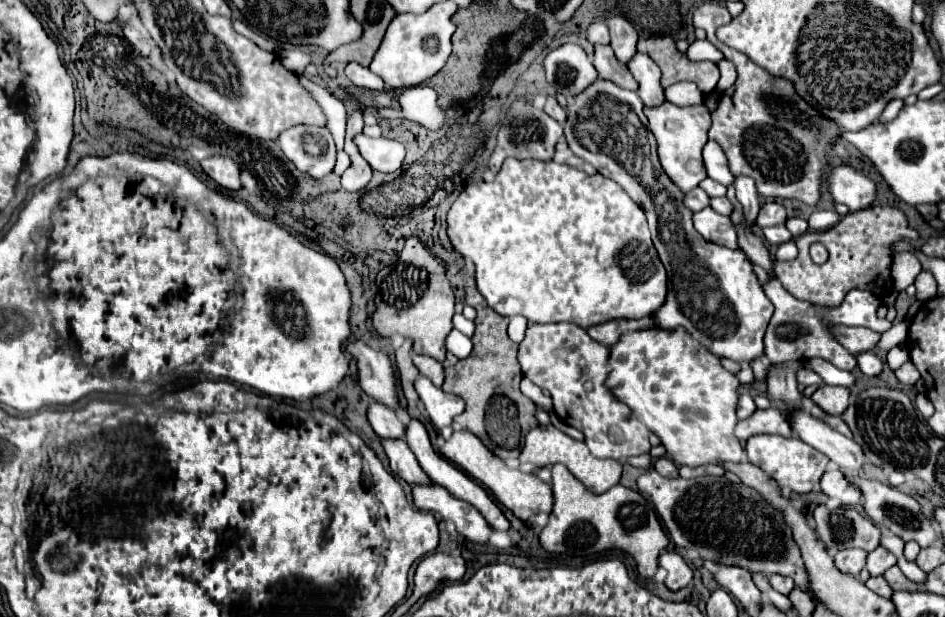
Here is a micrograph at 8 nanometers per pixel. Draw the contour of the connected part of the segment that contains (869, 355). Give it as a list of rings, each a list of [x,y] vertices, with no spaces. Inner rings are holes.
[[[861,352],[855,356],[857,366],[865,376],[879,376],[883,372],[883,360],[875,352]]]

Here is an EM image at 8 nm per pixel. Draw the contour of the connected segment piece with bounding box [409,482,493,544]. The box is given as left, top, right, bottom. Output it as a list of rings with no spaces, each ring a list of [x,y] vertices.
[[[437,482],[409,484],[409,486],[411,486],[413,502],[419,510],[437,512],[441,514],[441,518],[453,520],[457,532],[471,542],[477,542],[477,544],[487,542],[493,530],[483,520],[483,516],[477,512],[477,508],[453,498],[443,486],[437,486]]]

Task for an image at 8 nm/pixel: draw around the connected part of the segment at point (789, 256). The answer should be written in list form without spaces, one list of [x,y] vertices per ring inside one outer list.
[[[789,240],[789,242],[785,242],[783,246],[779,246],[779,250],[777,250],[777,260],[793,260],[797,254],[799,254],[797,244],[795,244],[793,240]]]

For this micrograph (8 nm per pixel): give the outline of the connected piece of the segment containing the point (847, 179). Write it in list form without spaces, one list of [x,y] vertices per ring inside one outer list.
[[[833,166],[827,176],[827,190],[835,202],[849,206],[851,212],[871,206],[877,198],[877,188],[871,178],[855,170],[853,166]]]

